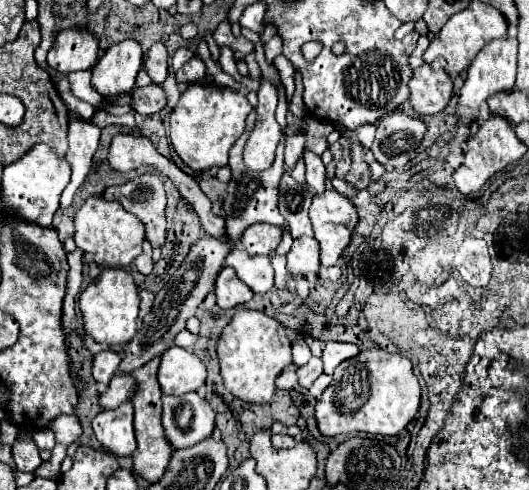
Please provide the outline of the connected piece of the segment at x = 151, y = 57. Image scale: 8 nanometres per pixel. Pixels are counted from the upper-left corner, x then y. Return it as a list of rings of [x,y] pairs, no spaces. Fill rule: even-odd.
[[[155,42],[151,46],[151,50],[145,56],[145,64],[143,64],[145,72],[151,76],[151,80],[155,84],[163,84],[167,78],[167,68],[169,68],[169,54],[167,54],[167,46],[163,42]]]

